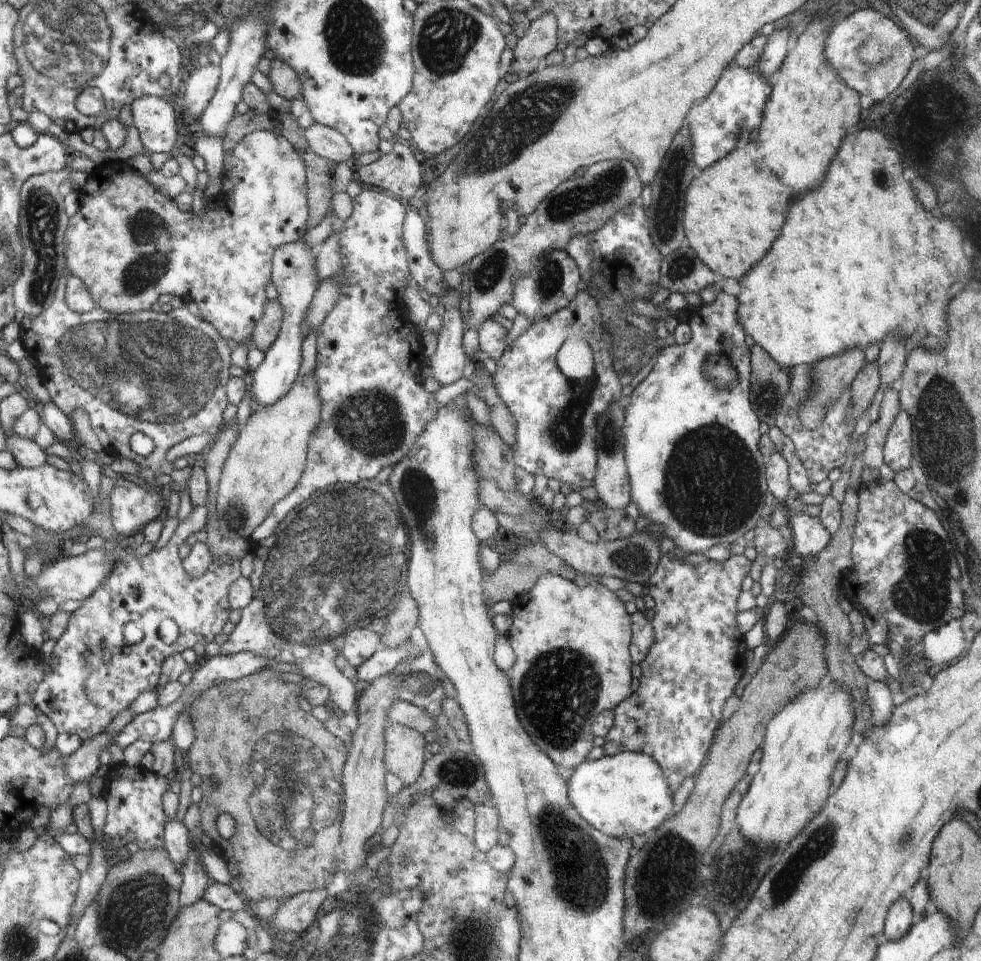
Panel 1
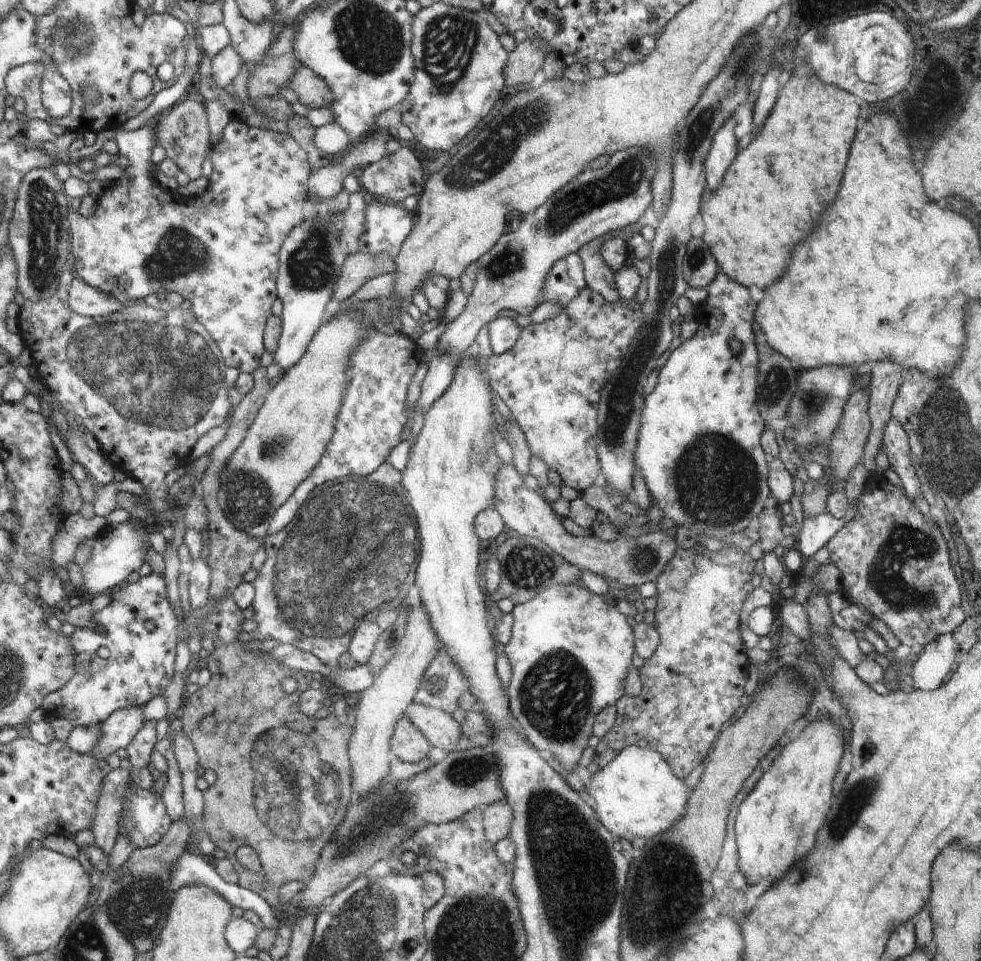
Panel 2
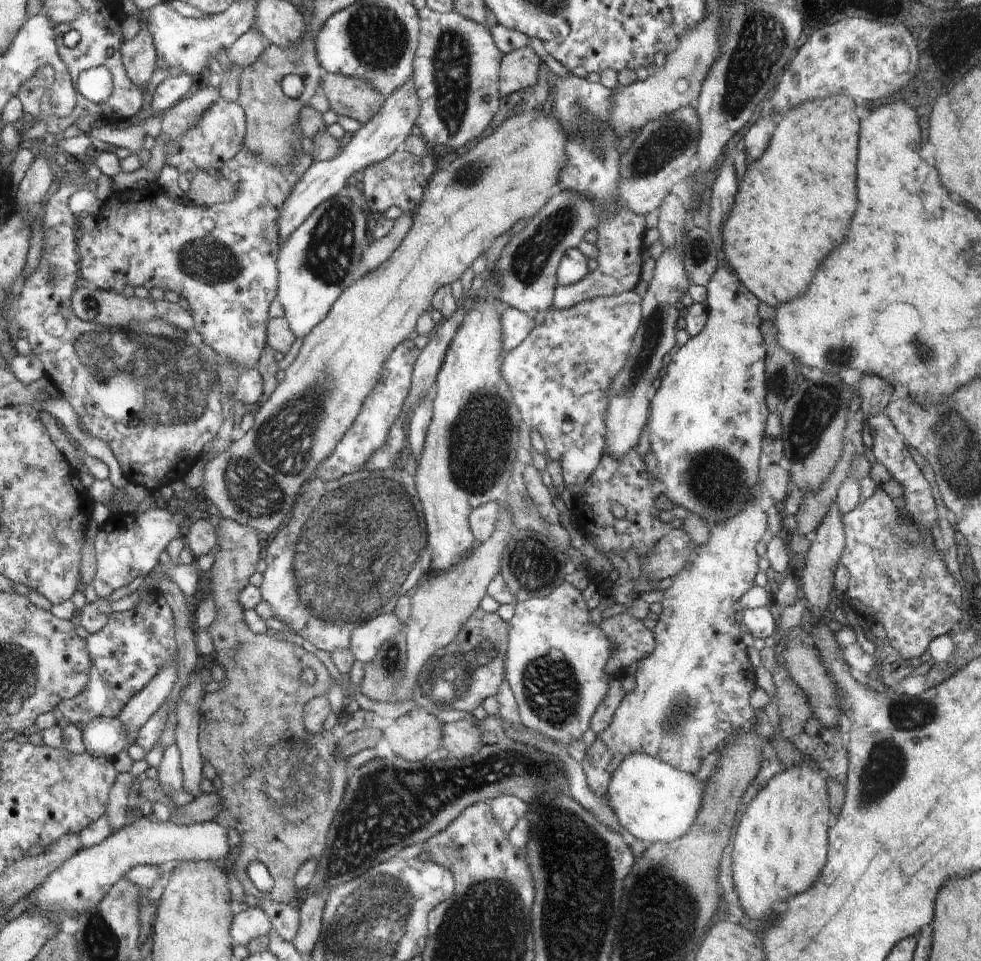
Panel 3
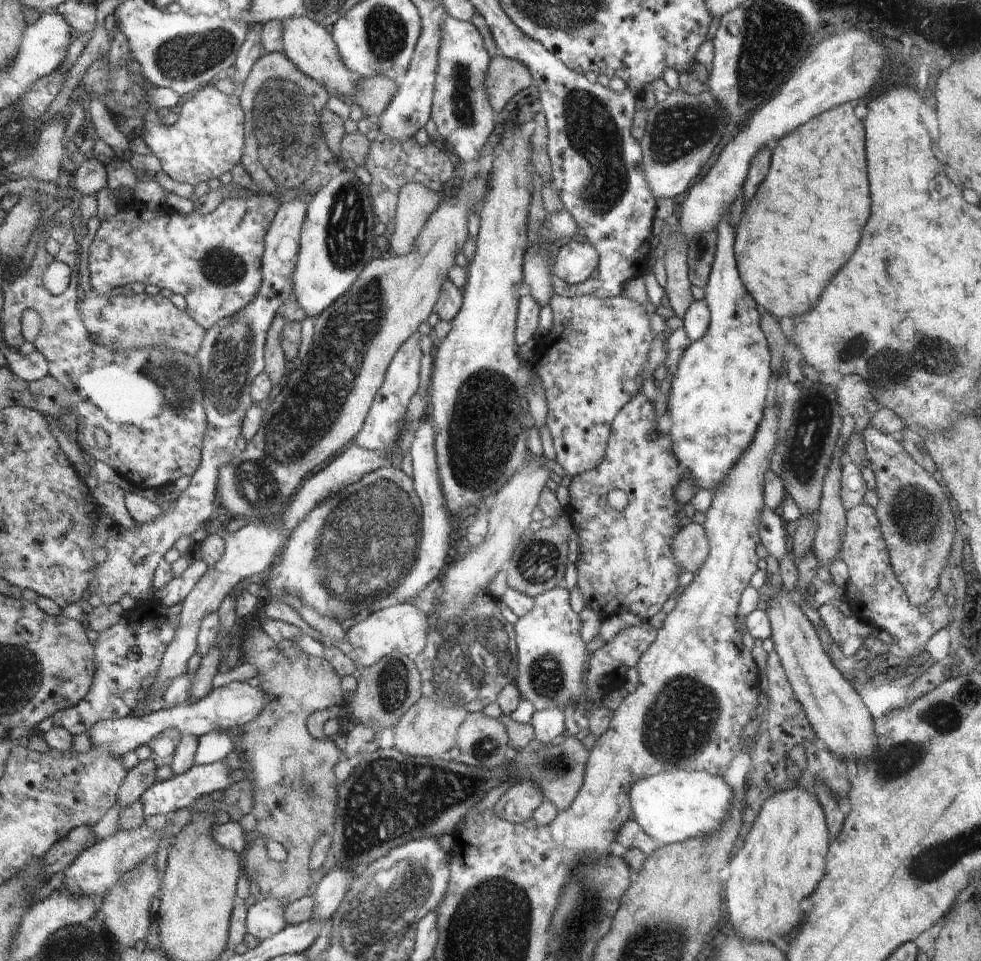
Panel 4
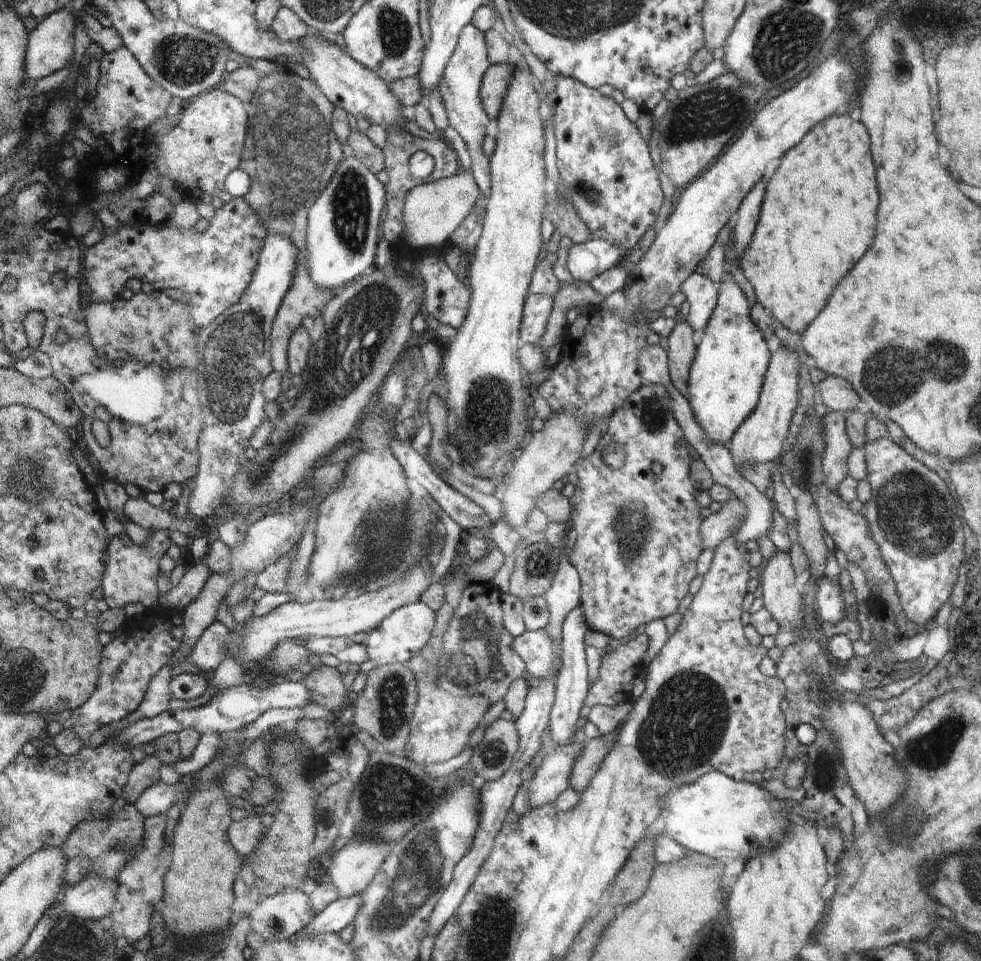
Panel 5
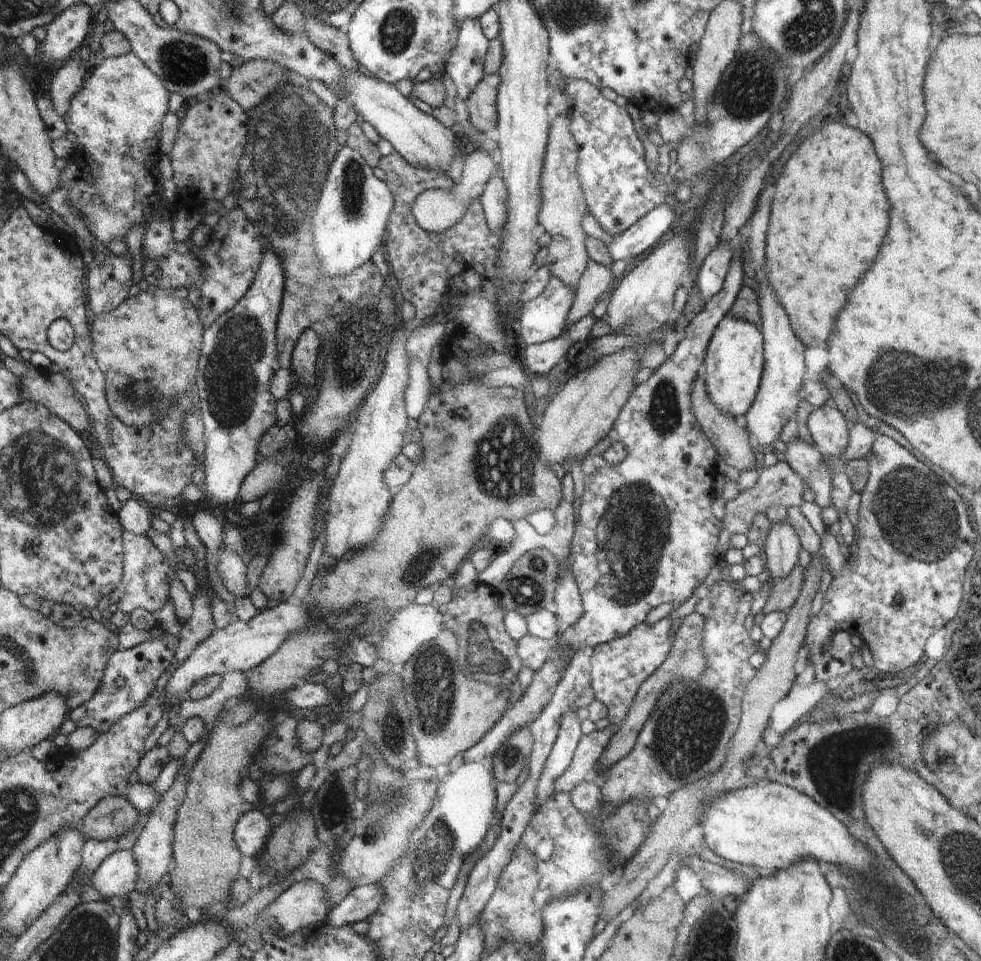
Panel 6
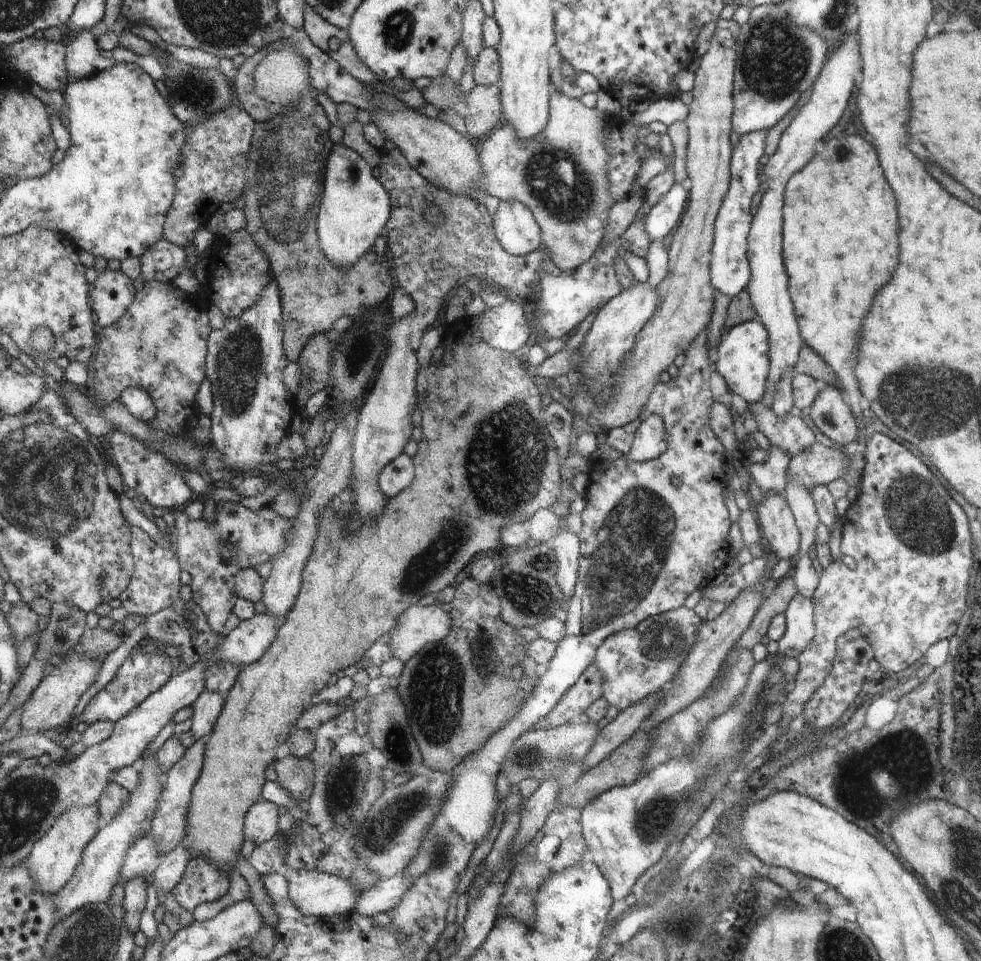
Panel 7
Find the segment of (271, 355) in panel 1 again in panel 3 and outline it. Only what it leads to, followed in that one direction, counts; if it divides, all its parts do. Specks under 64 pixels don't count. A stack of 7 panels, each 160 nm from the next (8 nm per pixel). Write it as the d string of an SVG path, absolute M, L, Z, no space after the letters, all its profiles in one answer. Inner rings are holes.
M342 191L324 201L315 212L291 235L279 249L278 294L276 299L284 306L285 317L295 340L305 336L326 319L339 296L356 280L356 270L362 260L362 240L366 238L366 216L362 208Z

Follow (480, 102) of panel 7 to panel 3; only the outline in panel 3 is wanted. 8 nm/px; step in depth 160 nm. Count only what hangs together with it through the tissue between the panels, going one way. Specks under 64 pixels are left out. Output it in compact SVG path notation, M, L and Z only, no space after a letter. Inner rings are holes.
M530 46L503 55L499 74L500 96L508 96L522 88L537 86L541 60Z

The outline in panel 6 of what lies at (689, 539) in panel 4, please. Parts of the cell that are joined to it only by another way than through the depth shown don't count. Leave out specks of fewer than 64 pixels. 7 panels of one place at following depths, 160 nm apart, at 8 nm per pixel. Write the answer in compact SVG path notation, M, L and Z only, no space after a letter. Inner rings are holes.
M778 461L771 467L761 467L759 479L757 483L750 489L745 489L744 492L728 501L726 504L726 514L724 519L724 528L731 534L746 535L749 531L749 526L753 523L753 518L756 513L764 513L765 510L772 505L784 505L785 507L798 507L809 499L808 484L804 479L787 463L787 461Z

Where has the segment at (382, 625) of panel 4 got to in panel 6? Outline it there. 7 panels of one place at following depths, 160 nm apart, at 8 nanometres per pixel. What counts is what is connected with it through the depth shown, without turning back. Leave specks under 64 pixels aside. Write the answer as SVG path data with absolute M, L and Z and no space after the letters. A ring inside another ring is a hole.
M417 603L402 607L394 619L382 628L382 640L376 644L379 650L379 658L390 662L390 665L405 664L414 654L419 646L436 638L444 629L442 610L430 605L419 605Z

